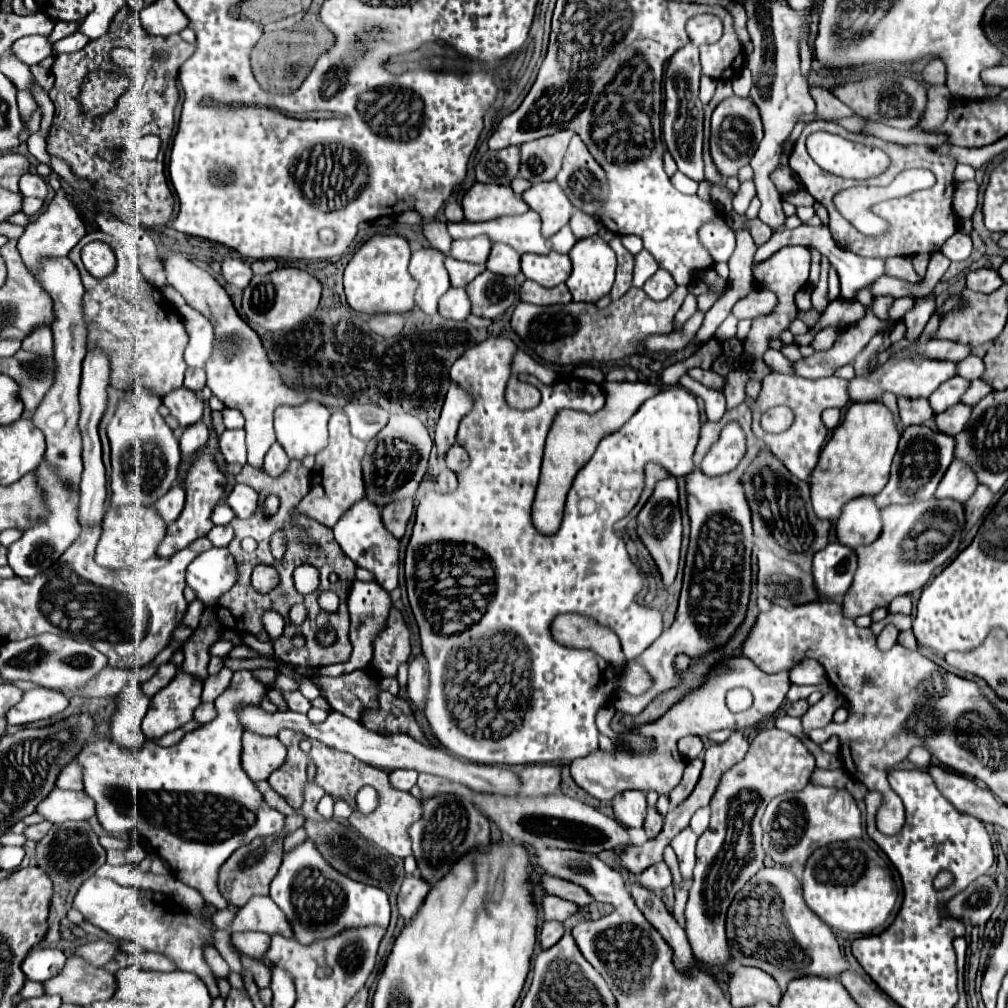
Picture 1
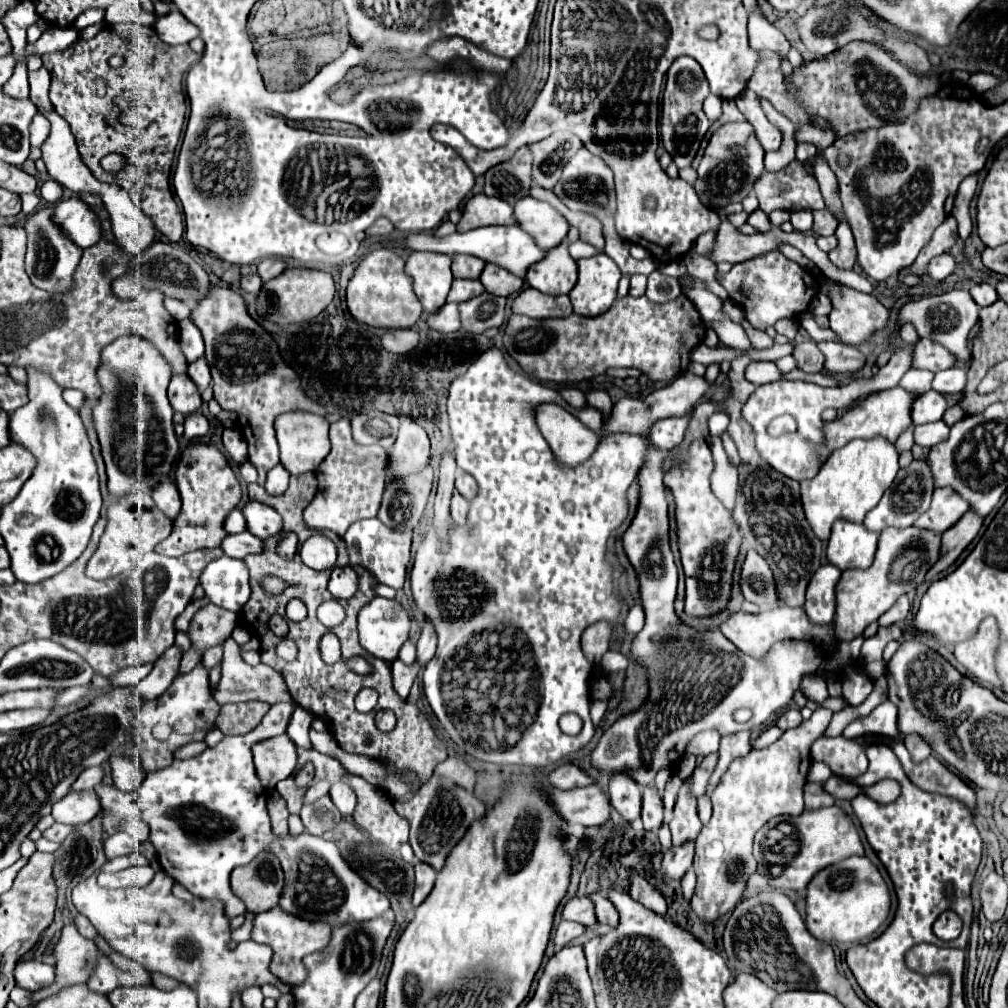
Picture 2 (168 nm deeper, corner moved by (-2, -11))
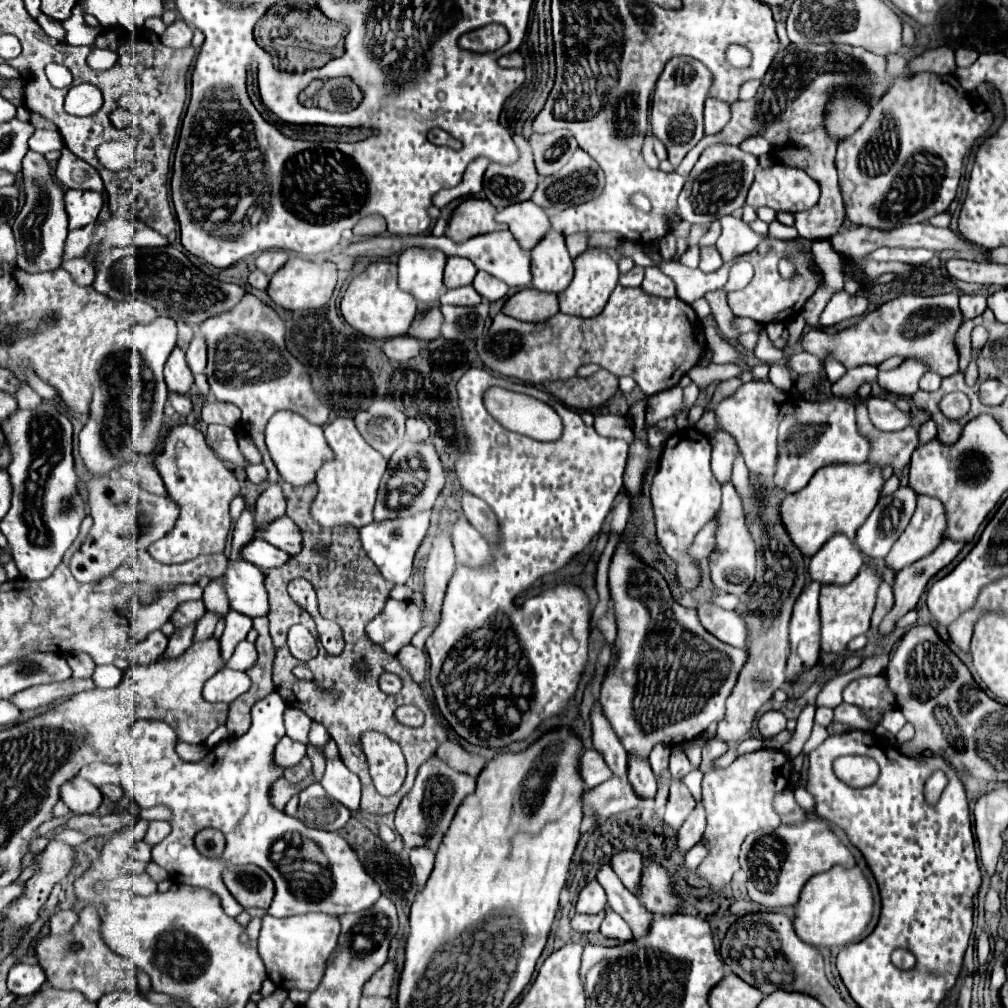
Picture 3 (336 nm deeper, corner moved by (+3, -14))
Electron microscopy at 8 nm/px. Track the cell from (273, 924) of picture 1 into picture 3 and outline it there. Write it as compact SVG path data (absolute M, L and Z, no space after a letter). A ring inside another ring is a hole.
M266 914L262 918L262 930L258 938L258 952L264 960L268 978L284 990L306 990L318 988L324 966L332 950L336 948L340 934L340 922L328 914L298 914L288 918L274 918Z

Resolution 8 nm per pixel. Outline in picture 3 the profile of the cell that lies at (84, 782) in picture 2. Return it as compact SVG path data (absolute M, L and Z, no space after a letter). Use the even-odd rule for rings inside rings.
M100 762L84 766L78 776L88 780L90 784L96 784L98 788L104 786L104 784L122 784L122 768L100 764Z

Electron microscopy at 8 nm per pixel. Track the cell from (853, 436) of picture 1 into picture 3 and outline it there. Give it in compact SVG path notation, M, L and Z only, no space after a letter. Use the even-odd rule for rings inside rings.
M866 462L864 464L828 464L812 476L808 486L784 498L780 506L782 522L790 538L800 548L800 552L804 552L804 556L814 556L822 548L822 544L838 532L846 534L848 538L856 536L856 530L874 510L880 498L882 486L884 486L882 468L870 466Z

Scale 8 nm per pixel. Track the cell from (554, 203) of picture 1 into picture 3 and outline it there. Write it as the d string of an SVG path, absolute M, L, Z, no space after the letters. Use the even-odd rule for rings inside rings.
M532 200L524 204L510 204L502 212L498 212L496 222L506 224L520 246L524 246L526 250L532 250L552 230L548 214Z

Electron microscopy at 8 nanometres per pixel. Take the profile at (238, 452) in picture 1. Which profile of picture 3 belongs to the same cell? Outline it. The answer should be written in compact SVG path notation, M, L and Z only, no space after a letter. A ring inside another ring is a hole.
M212 424L208 426L208 444L226 462L232 462L234 466L246 466L246 462L240 458L240 450L236 444L236 434L232 428Z

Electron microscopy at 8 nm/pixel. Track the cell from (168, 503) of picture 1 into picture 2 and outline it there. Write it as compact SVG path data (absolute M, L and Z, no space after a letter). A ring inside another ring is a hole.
M161 481L157 483L157 487L151 489L151 495L153 495L153 501L159 509L163 509L163 513L167 513L167 517L175 519L179 509L181 509L181 497L177 493L177 487L175 483L171 481Z

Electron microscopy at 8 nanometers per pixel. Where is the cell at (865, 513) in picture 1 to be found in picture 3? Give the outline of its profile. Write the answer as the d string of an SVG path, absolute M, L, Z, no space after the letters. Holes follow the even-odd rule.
M844 534L832 536L810 560L810 576L812 580L820 582L820 584L848 584L850 580L856 578L860 566L864 564L864 556L858 548L858 544L854 540L850 540Z

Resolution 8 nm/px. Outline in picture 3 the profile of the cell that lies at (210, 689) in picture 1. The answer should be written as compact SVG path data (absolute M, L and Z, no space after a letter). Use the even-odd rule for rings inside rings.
M230 610L228 616L226 616L226 628L224 628L224 634L220 638L220 652L222 652L222 660L224 664L230 660L230 656L234 654L234 648L240 640L246 638L246 634L250 632L252 628L252 620Z

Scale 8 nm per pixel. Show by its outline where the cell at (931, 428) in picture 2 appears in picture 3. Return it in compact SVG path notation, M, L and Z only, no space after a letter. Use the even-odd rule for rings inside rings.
M862 400L858 404L864 406L864 412L860 412L860 408L858 408L858 428L872 442L872 452L868 456L868 462L874 466L880 466L880 468L890 464L894 470L902 470L910 462L912 452L920 444L918 430L908 426L898 432L880 432L870 422L868 412L866 412L866 404Z

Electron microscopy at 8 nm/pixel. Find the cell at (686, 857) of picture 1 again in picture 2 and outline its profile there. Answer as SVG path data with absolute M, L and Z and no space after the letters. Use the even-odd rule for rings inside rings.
M691 777L683 779L683 785L677 793L677 803L669 829L671 829L673 845L695 839L697 833L701 831L701 821L697 817L697 797L691 793Z

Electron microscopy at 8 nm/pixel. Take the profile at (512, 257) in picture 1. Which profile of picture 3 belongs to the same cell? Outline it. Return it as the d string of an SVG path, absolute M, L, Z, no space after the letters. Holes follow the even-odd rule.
M478 272L472 286L476 288L476 292L480 292L480 296L488 298L490 302L496 302L508 294L508 284L504 284L488 272Z

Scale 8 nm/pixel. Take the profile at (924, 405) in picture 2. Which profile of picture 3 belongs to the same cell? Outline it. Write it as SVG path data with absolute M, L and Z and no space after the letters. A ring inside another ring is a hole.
M870 398L866 404L870 420L878 430L900 430L910 426L916 418L914 412L902 412L892 400L886 398Z

